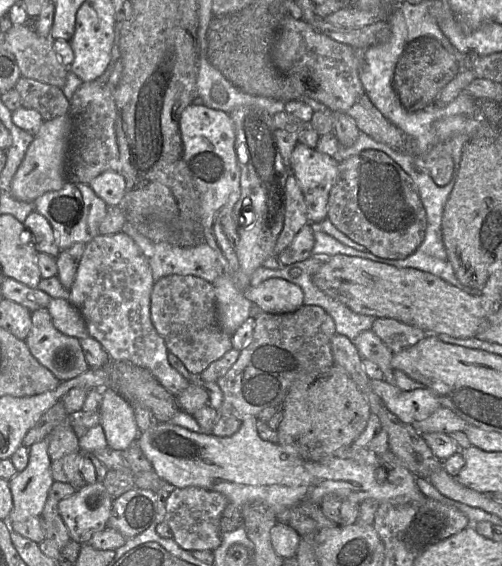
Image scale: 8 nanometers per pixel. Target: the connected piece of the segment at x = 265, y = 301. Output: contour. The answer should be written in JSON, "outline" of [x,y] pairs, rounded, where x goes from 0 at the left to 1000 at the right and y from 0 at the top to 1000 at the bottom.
{"outline":[[[542,491],[486,512],[486,523],[524,551],[578,553],[604,539],[602,511],[564,493]]]}

